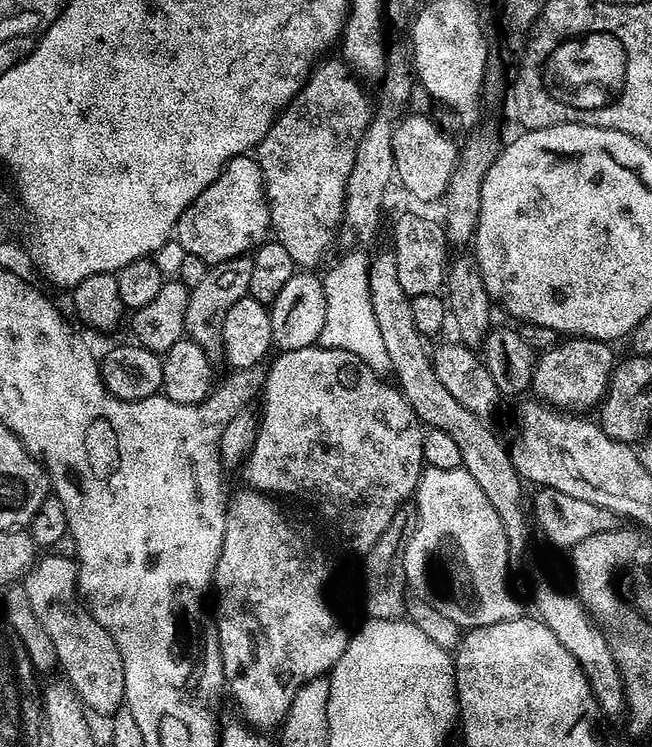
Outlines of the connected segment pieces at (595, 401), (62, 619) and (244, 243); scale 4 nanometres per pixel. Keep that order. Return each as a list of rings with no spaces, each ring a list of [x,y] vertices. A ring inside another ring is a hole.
[[[585,336],[561,339],[552,348],[539,353],[536,373],[532,375],[531,391],[557,410],[584,414],[587,408],[595,409],[608,391],[608,378],[614,367],[612,348],[611,343],[591,340]]]
[[[44,554],[37,559],[35,565],[27,569],[25,580],[22,580],[22,586],[26,590],[26,594],[30,598],[30,606],[35,610],[38,622],[42,622],[42,627],[46,630],[46,634],[52,636],[54,642],[54,650],[56,651],[57,661],[62,662],[68,667],[66,679],[69,684],[73,685],[76,692],[84,701],[85,709],[91,710],[93,713],[105,712],[111,713],[113,710],[119,709],[122,704],[122,684],[119,679],[108,680],[104,685],[92,685],[88,681],[88,675],[95,670],[96,664],[92,660],[112,660],[119,661],[120,655],[116,649],[114,638],[110,638],[108,631],[99,624],[87,607],[78,599],[78,565],[71,555],[68,556],[52,556],[56,554]],[[55,620],[60,623],[60,629],[55,628]]]
[[[245,154],[235,156],[222,169],[220,177],[210,186],[206,186],[206,190],[202,190],[196,201],[182,213],[176,223],[174,239],[183,246],[187,255],[202,258],[205,264],[211,266],[224,260],[232,260],[235,256],[251,253],[265,243],[269,232],[268,199],[264,197],[264,179],[260,162],[255,155]]]

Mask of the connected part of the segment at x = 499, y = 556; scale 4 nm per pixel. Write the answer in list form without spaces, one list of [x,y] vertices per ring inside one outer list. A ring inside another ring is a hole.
[[[425,467],[420,483],[416,485],[415,504],[414,532],[416,528],[416,536],[424,540],[424,544],[410,549],[406,554],[403,553],[404,576],[408,579],[409,586],[438,615],[445,616],[452,624],[457,624],[460,630],[521,619],[520,604],[516,601],[515,594],[508,589],[510,565],[506,531],[503,529],[502,519],[490,504],[490,498],[482,494],[478,482],[474,482],[474,478],[470,478],[470,474],[465,472],[463,467],[446,470]]]

